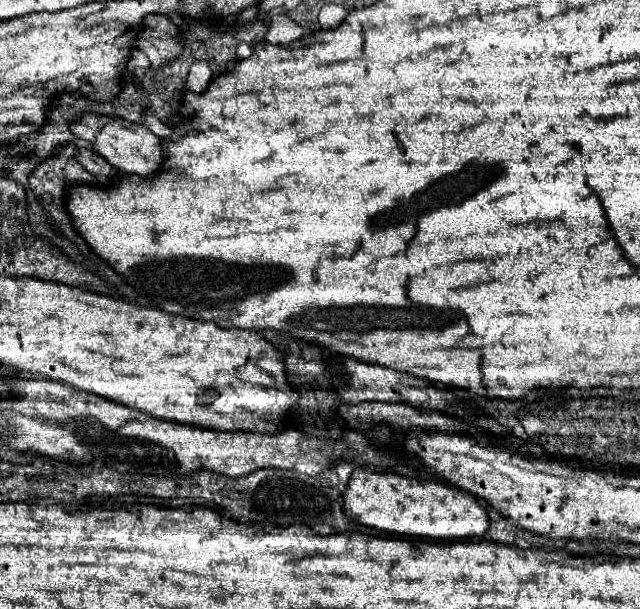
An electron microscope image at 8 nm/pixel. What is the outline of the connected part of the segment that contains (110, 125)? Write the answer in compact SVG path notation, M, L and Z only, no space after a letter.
M81 113L79 119L69 123L71 133L77 139L83 139L93 145L93 151L105 157L113 167L117 167L121 173L137 173L137 175L153 175L159 171L161 161L165 157L161 149L161 139L147 131L145 127L119 119L119 117L109 117L109 115L99 115L99 113Z

